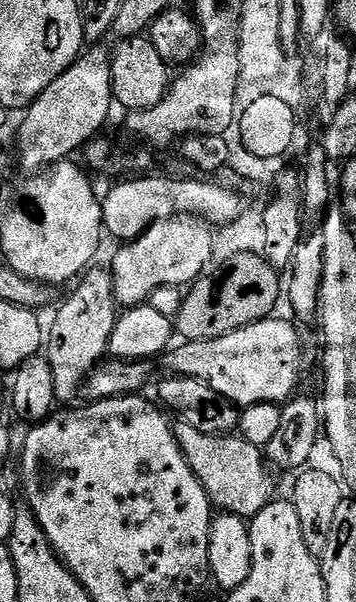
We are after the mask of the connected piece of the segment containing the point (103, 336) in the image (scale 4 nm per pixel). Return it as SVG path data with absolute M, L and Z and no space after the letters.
M90 268L72 286L73 294L61 306L56 306L57 314L53 322L47 325L43 353L54 377L54 395L61 403L76 398L90 371L106 360L111 331L119 316L119 306L113 298L113 278L106 270L104 273L97 268Z

